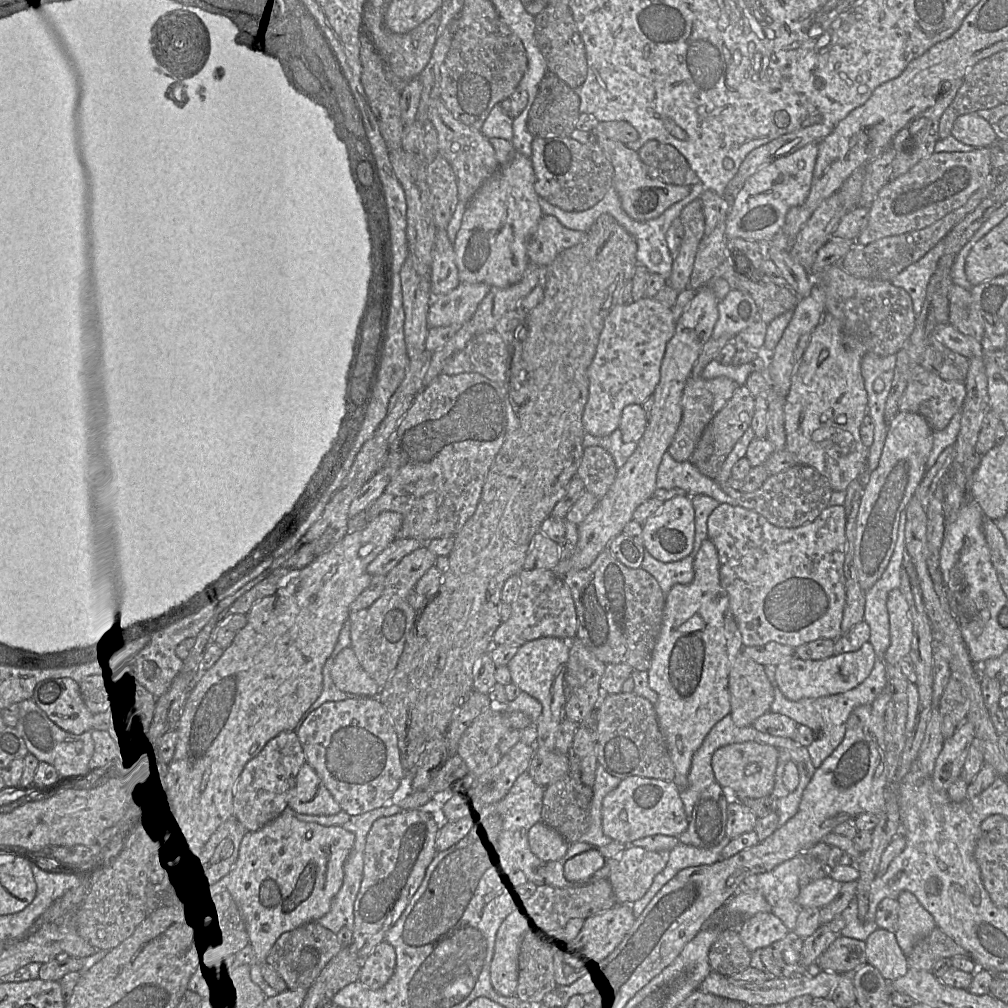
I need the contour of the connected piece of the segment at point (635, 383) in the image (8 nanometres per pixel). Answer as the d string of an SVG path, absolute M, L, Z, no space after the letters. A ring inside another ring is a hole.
M647 296L632 304L617 305L605 319L597 351L588 370L589 396L583 413L587 433L605 437L619 428L622 411L629 404L641 404L652 394L660 381L661 364L668 341L675 333L672 308Z

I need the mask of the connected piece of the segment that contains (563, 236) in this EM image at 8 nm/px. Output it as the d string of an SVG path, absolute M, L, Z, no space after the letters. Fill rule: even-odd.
M543 215L527 244L529 262L544 268L559 253L584 241L586 235L566 228L554 216Z

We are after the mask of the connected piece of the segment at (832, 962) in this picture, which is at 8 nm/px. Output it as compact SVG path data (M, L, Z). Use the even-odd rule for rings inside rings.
M840 935L821 954L816 966L820 970L851 975L865 963L865 942Z

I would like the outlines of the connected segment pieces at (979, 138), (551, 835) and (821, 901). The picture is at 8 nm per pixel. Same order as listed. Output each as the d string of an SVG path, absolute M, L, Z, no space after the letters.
M976 112L959 116L951 134L960 142L975 148L990 147L1000 136L997 127L991 125Z
M542 819L531 827L528 841L531 851L543 862L562 858L571 844Z
M826 875L800 888L797 903L800 908L819 908L829 904L839 893L841 883Z

